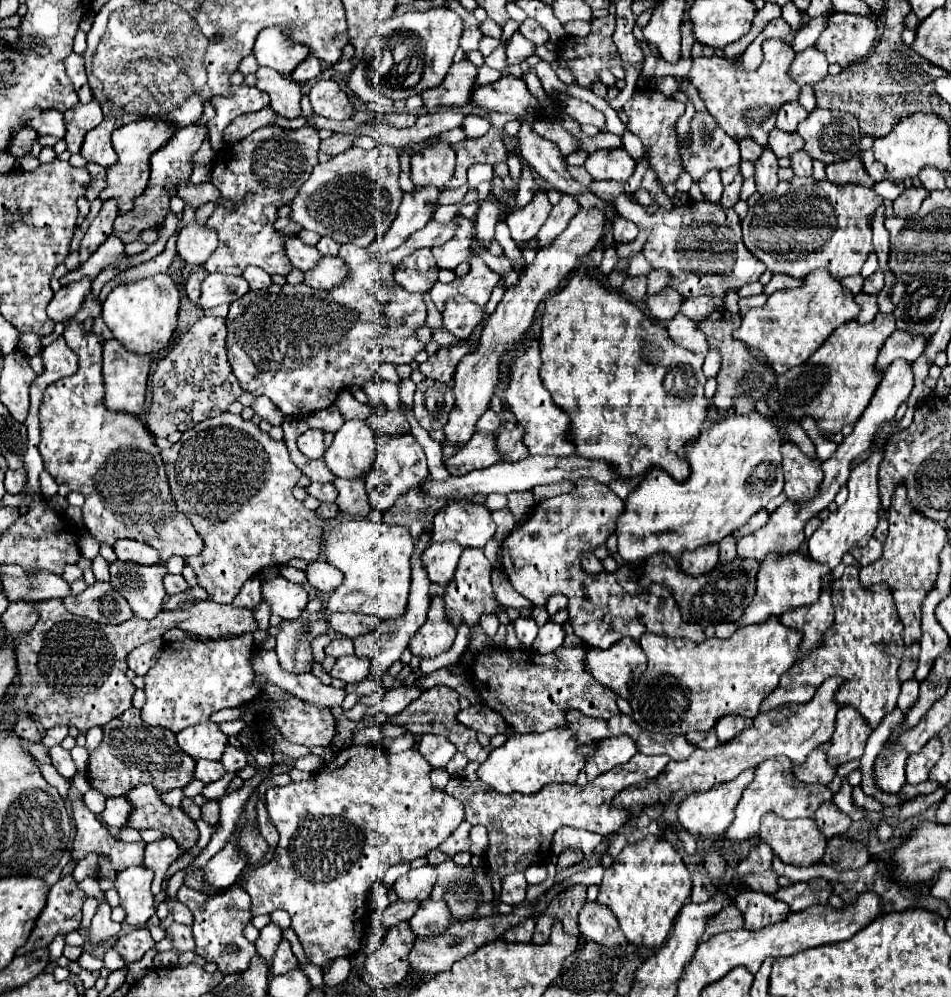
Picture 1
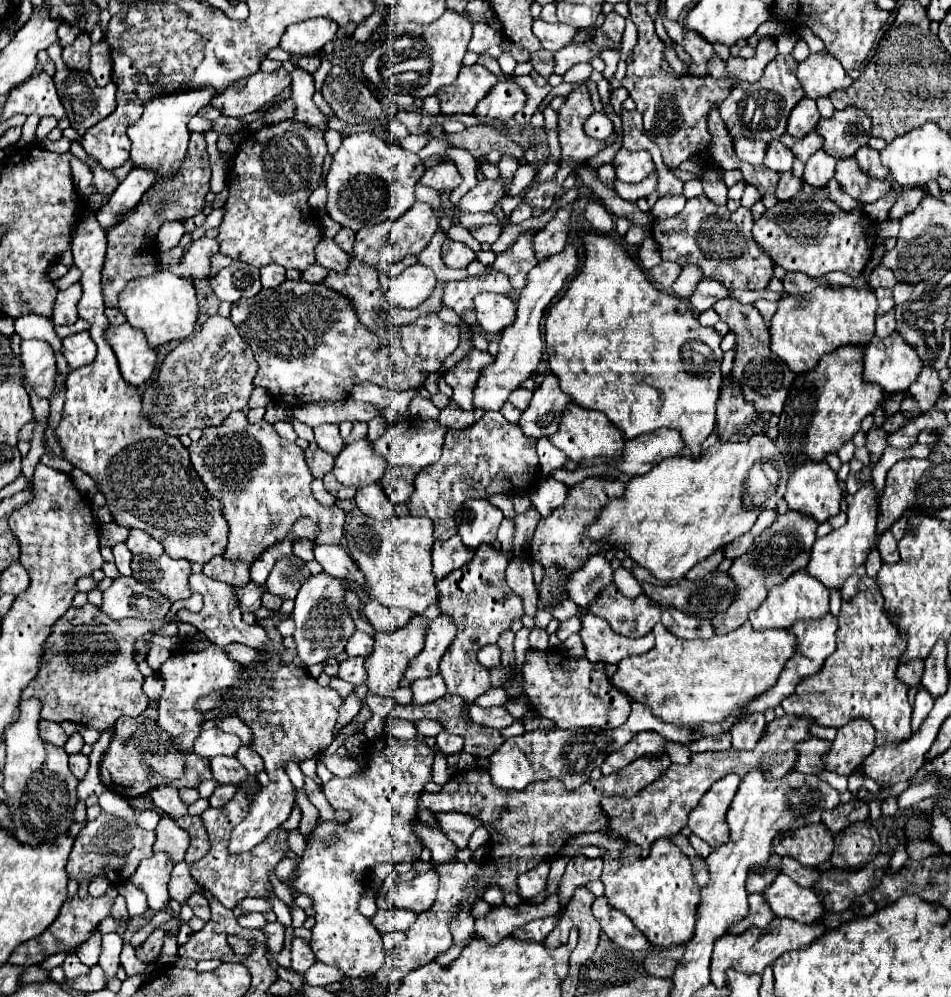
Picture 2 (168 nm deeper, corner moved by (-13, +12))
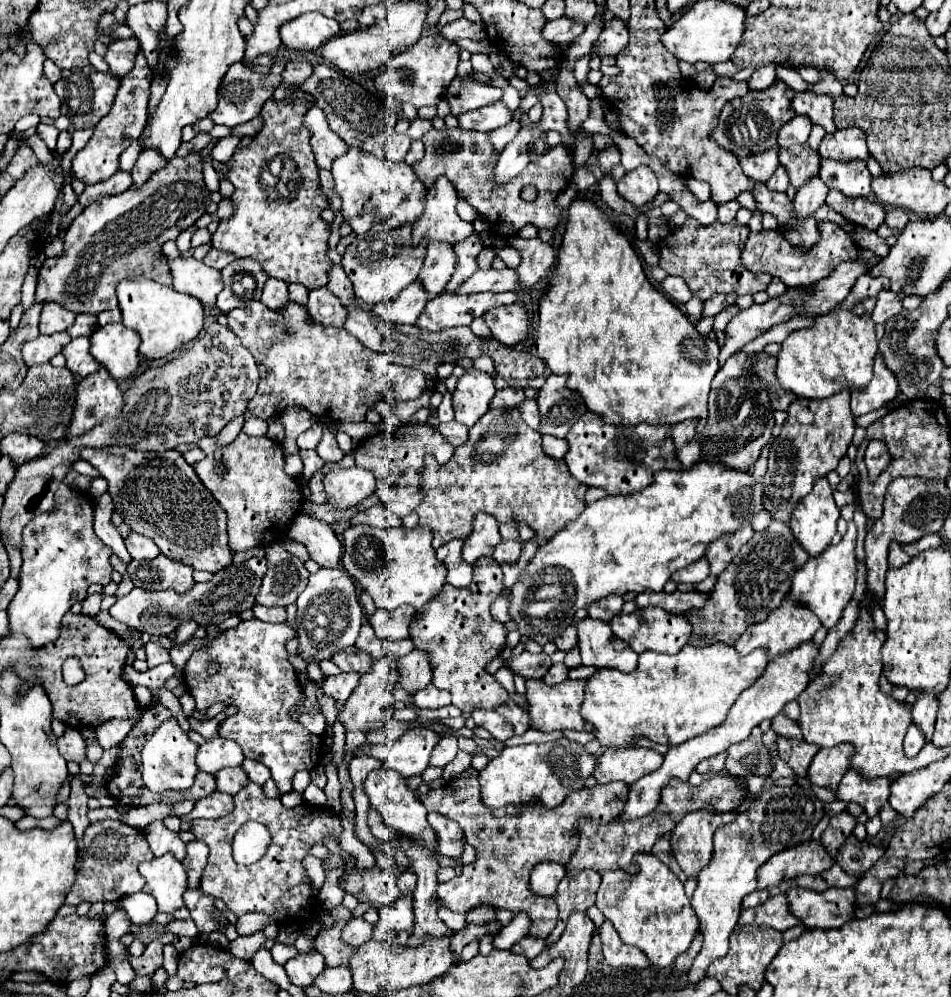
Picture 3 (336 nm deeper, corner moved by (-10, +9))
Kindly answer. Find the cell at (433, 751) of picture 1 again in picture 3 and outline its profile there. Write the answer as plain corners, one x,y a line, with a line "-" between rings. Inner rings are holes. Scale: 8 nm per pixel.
445,736
437,742
437,748
433,748
431,766
445,766
455,758
455,754
457,754
457,738

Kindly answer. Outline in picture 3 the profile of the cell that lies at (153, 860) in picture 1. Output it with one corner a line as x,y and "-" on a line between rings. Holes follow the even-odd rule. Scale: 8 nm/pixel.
155,820
145,828
145,838
155,856
163,856
171,852
177,860
185,858
185,842
179,838
177,832
167,830
161,820

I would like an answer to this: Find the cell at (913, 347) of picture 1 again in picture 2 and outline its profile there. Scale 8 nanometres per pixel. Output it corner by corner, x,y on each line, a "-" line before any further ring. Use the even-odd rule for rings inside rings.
898,333
886,339
874,337
864,351
864,383
874,383
886,393
906,393
920,371
920,357

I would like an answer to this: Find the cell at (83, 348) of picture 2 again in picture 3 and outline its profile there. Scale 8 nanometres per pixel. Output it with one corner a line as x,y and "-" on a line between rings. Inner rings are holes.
81,336
81,338
71,340
71,342
61,350
63,356
67,358
67,368
69,368
73,374
77,374
77,376
87,376
87,374
97,372
99,362
91,356
89,348
91,348
89,338
87,338
87,336

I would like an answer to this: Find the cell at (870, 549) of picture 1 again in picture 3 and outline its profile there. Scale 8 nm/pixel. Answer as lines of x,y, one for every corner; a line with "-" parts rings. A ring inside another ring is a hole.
891,542
891,546
889,546
889,566
899,568
905,562
909,562
909,556
901,550
901,546
897,542

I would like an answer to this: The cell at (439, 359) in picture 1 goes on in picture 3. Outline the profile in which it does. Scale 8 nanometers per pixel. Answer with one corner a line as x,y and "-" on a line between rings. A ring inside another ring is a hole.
477,368
465,370
465,374
459,376
457,388
453,392
455,420
471,428
489,410
493,394
493,378
487,372
481,372

